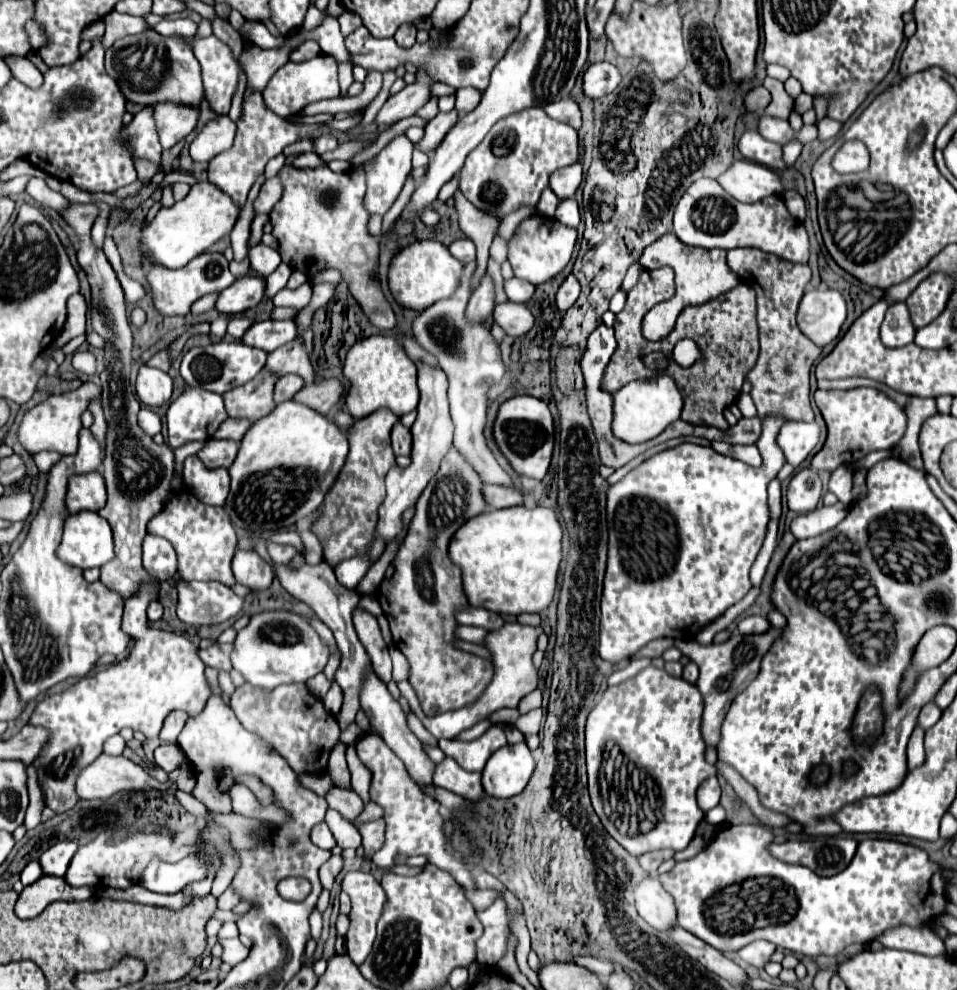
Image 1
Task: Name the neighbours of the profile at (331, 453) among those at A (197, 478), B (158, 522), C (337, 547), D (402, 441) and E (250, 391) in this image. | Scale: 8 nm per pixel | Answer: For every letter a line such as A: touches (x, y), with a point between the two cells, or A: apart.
A: touches (229, 487)
B: touches (230, 520)
C: touches (340, 470)
D: apart
E: touches (264, 415)

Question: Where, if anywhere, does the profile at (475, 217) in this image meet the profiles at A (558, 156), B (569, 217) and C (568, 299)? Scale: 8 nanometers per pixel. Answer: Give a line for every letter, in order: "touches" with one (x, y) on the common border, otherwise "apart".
A: touches (475, 207)
B: apart
C: apart

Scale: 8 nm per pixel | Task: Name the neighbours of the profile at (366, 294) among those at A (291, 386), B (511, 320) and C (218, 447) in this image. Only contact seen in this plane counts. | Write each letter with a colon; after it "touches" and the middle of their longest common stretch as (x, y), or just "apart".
A: apart
B: apart
C: apart

